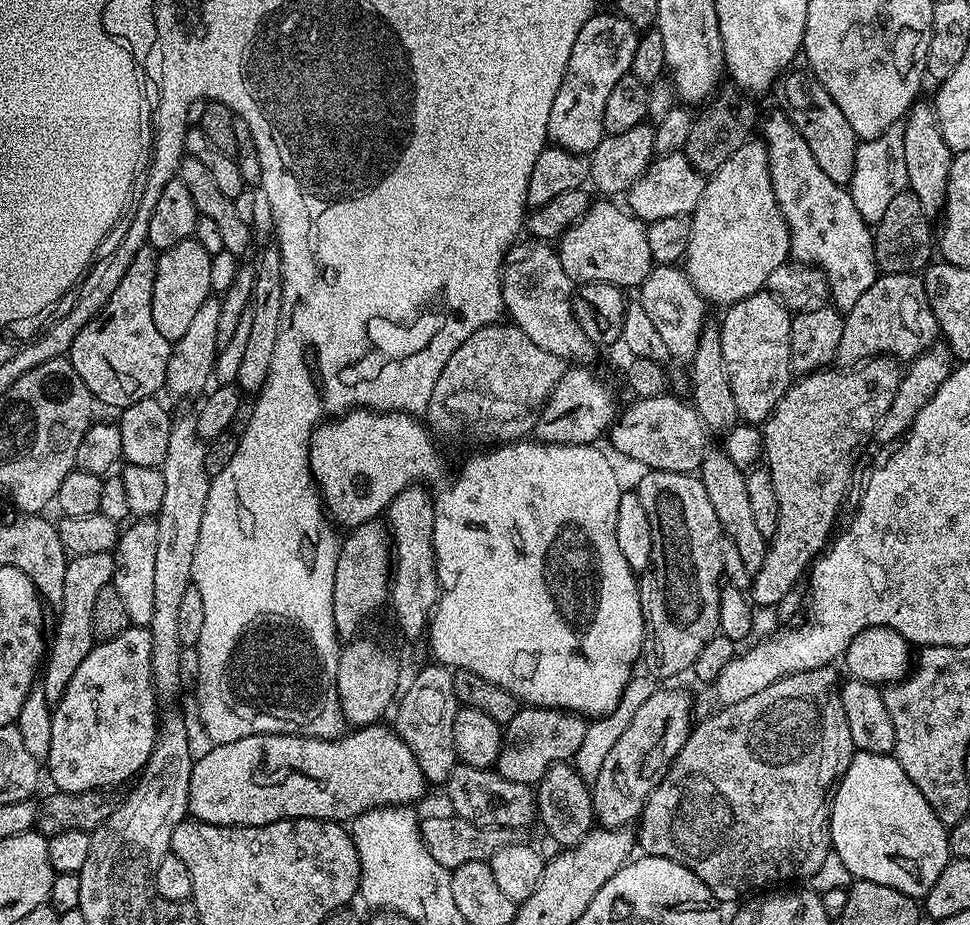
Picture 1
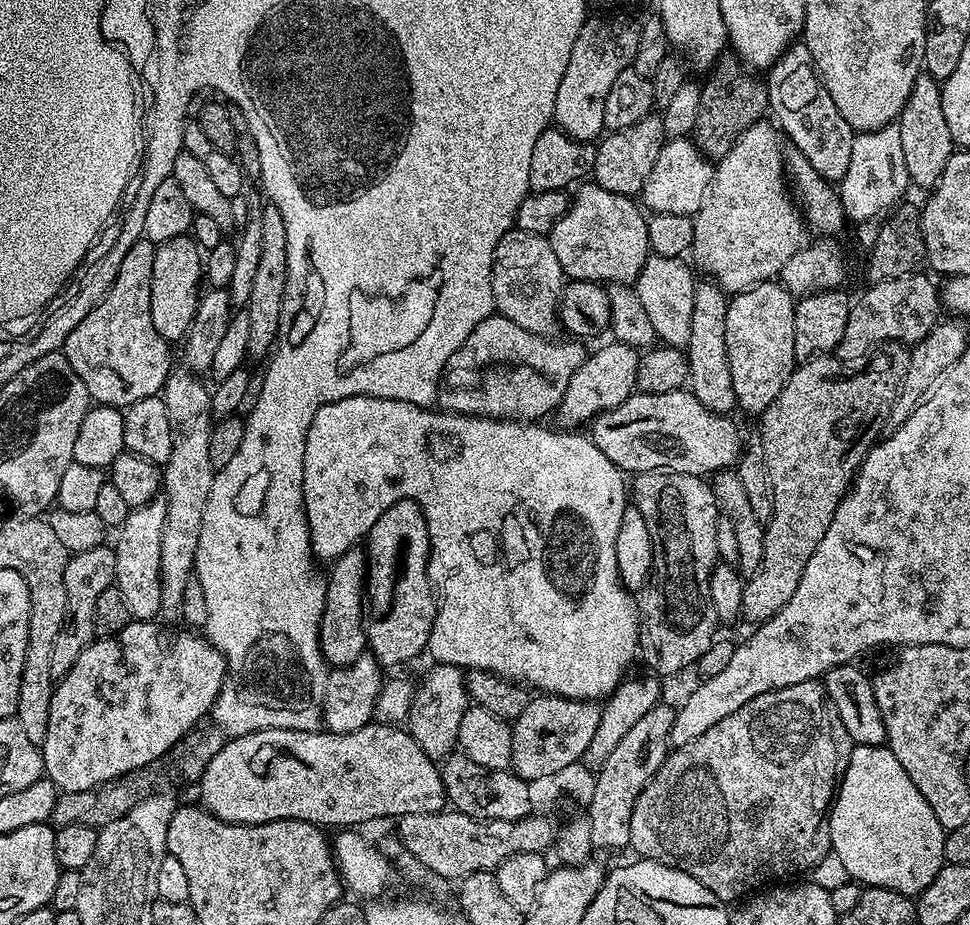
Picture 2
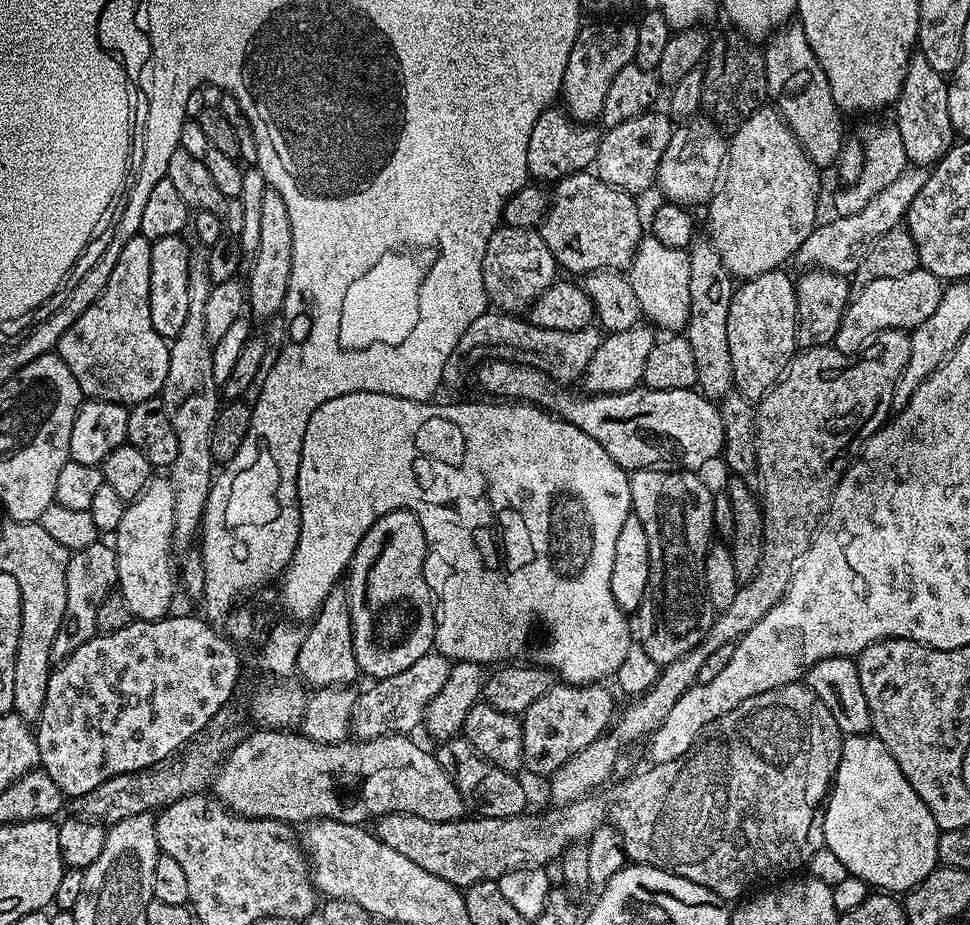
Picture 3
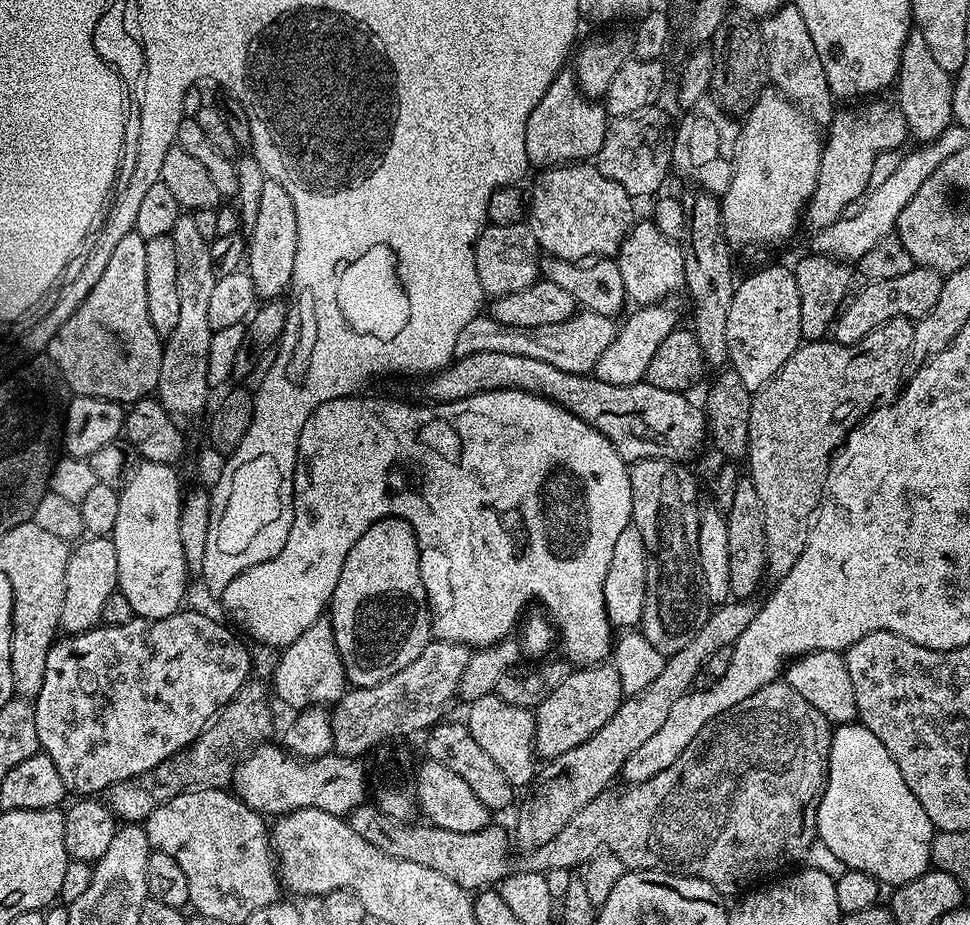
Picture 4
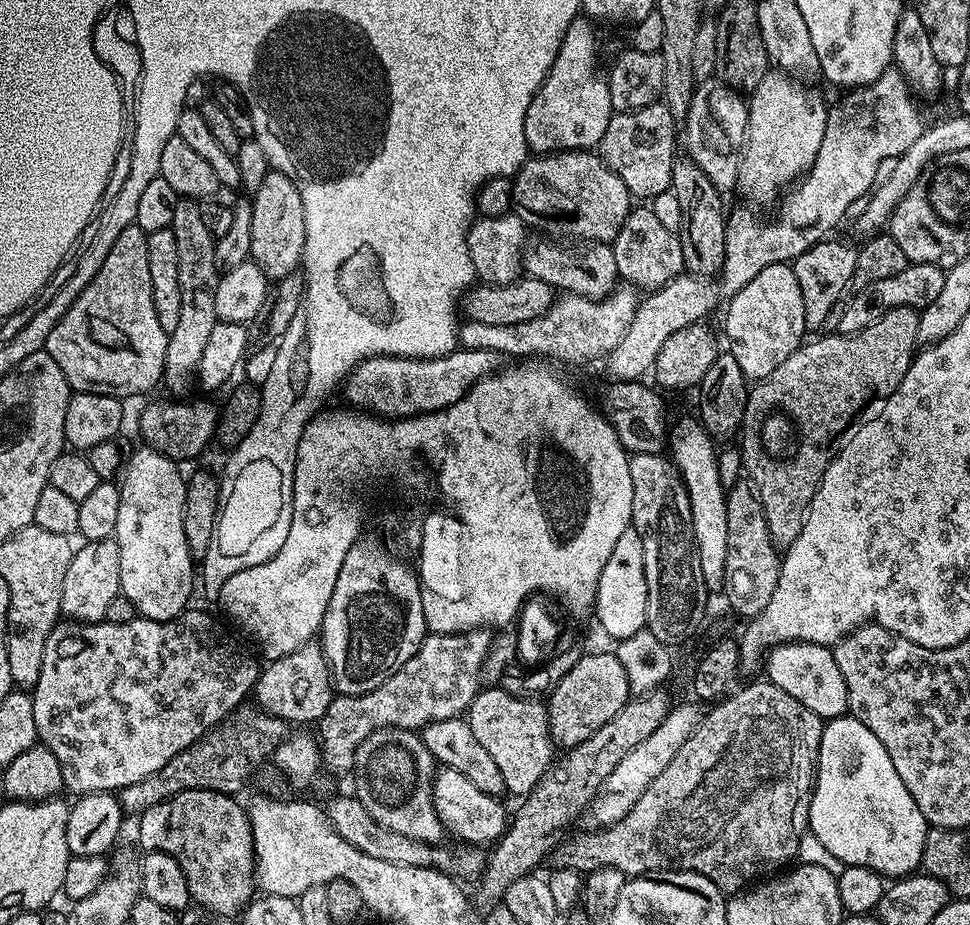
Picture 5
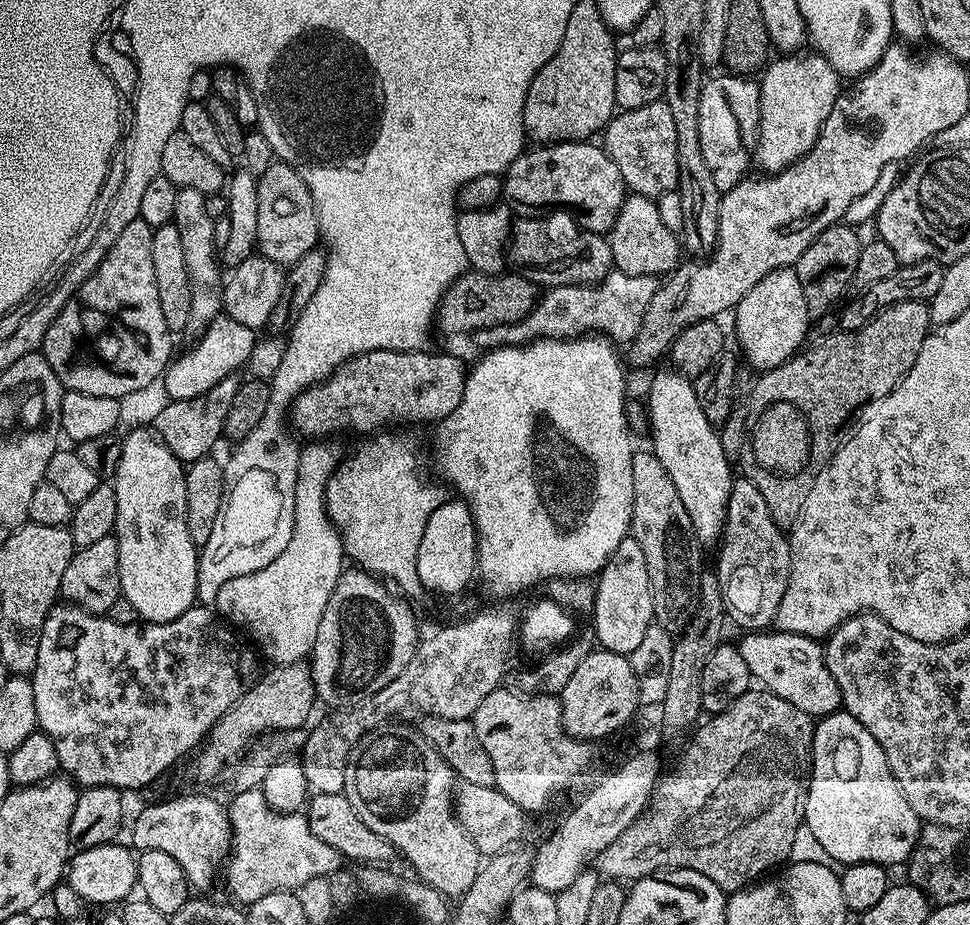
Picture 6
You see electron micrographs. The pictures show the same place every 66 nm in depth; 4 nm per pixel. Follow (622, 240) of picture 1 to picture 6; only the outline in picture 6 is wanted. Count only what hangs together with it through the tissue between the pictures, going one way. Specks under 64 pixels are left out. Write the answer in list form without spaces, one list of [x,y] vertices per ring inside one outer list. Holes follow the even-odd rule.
[[[552,142],[547,145],[549,148],[521,152],[503,177],[502,192],[513,205],[563,210],[575,216],[587,232],[608,234],[626,199],[624,179],[599,143],[580,143]]]

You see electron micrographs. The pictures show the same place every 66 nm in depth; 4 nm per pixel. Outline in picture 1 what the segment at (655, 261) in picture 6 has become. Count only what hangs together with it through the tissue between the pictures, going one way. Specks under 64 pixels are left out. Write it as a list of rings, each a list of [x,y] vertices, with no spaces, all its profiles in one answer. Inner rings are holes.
[[[670,264],[653,267],[652,273],[640,285],[638,295],[638,302],[646,314],[650,314],[658,334],[662,334],[662,343],[666,345],[666,350],[670,350],[672,360],[684,366],[691,365],[698,351],[698,338],[706,323],[706,301],[698,294],[698,290],[694,290],[688,273],[683,267]]]

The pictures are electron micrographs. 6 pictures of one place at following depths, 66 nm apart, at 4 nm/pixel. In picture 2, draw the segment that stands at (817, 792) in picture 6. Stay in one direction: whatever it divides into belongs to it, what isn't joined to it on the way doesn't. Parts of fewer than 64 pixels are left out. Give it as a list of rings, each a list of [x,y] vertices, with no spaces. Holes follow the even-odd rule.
[[[857,744],[850,754],[850,762],[840,777],[828,817],[828,833],[832,839],[831,851],[842,858],[849,877],[873,888],[889,888],[909,898],[919,896],[930,882],[934,882],[944,867],[944,837],[946,829],[934,818],[926,798],[918,794],[918,786],[910,782],[910,774],[902,770],[902,762],[886,746]]]

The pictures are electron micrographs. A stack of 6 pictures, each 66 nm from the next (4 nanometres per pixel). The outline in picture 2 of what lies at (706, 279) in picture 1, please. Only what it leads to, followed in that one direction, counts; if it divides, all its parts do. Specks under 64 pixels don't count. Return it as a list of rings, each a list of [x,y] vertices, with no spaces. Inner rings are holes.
[[[767,119],[747,128],[742,138],[738,138],[736,145],[715,165],[708,196],[694,217],[691,255],[696,256],[695,267],[699,271],[701,268],[704,274],[729,294],[745,292],[756,284],[776,280],[782,266],[786,266],[786,262],[794,258],[794,254],[806,240],[804,217],[795,199],[790,195],[790,185],[784,175],[785,149],[780,148],[780,140],[782,144],[777,125]]]

